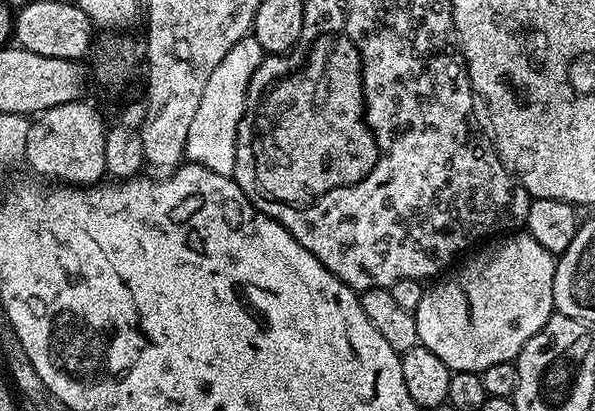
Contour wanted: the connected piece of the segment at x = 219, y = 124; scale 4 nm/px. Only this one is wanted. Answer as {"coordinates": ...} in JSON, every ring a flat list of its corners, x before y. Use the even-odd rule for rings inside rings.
{"coordinates":[[252,35,241,37,228,55,216,63,216,71,208,78,204,86,204,95,200,95,200,107,196,107,196,115,188,126,186,140,187,162,203,165,225,177,231,176,236,163,236,135,240,127,240,119,246,110,246,92,252,75,260,67,264,54,260,43]]}

